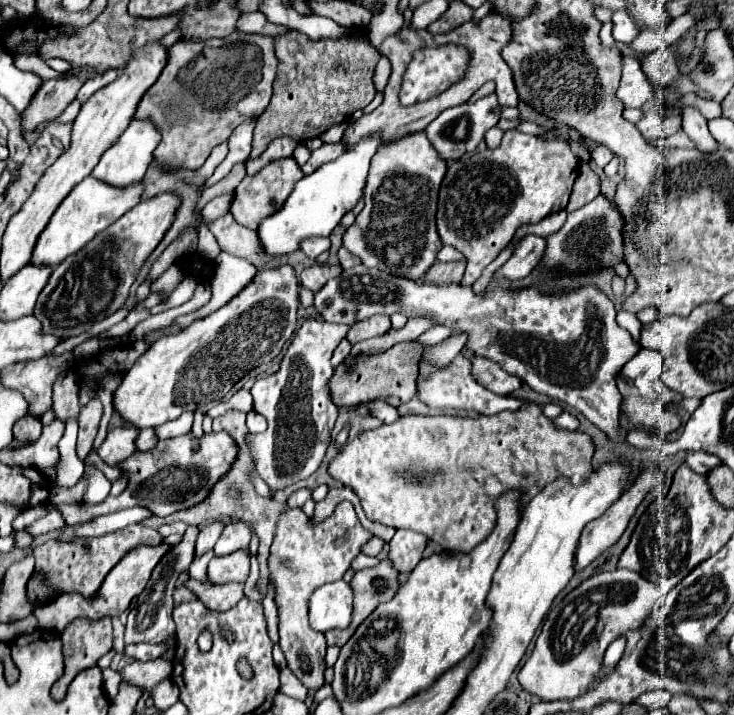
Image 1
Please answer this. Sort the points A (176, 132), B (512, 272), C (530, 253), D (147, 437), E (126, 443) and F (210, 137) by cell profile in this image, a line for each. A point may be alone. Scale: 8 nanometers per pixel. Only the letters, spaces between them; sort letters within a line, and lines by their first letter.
A F
B C
D
E

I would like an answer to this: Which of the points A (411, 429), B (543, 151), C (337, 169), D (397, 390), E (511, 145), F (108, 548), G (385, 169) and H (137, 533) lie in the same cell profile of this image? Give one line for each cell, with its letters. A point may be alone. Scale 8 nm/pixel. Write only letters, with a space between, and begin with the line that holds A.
A
B E
C
D
F H
G

